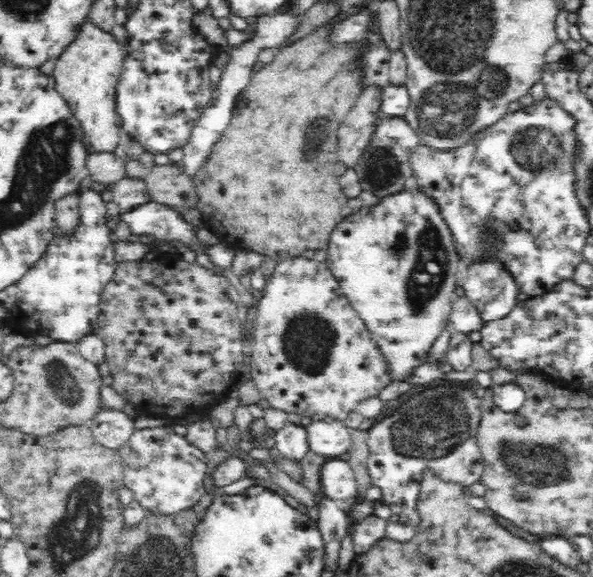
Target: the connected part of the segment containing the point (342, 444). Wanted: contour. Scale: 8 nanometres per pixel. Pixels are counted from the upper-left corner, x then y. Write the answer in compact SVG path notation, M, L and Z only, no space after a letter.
M326 416L305 428L309 449L326 459L345 456L352 445L351 427L340 418Z

